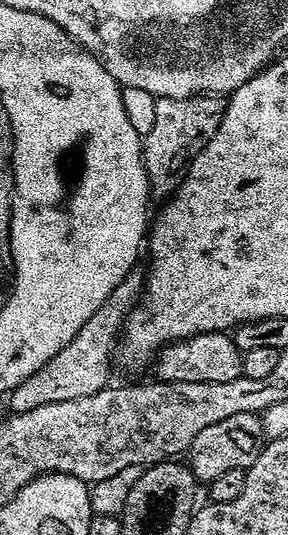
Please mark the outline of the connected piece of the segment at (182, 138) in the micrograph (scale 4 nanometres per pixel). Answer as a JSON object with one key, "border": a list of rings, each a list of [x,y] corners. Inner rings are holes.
{"border":[[[196,94],[194,98],[157,98],[153,128],[142,139],[143,167],[154,197],[156,194],[159,200],[163,200],[175,193],[177,178],[174,178],[174,174],[186,171],[205,148],[221,124],[224,109],[224,99],[210,94]]]}

